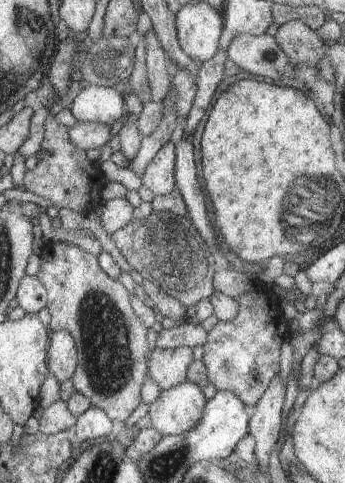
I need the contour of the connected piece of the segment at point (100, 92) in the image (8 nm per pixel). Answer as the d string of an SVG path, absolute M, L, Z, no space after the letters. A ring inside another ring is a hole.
M84 83L84 89L69 108L77 121L98 122L112 127L122 117L125 104L123 95L116 88Z

